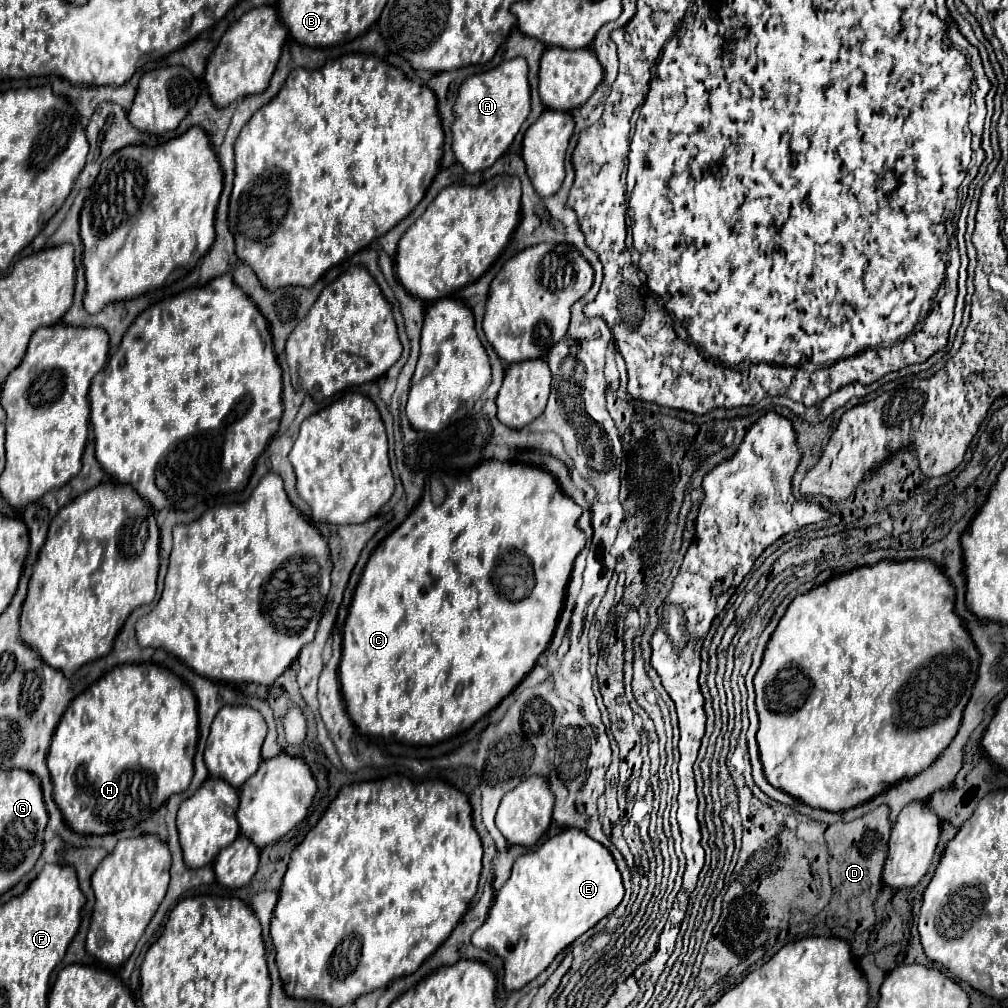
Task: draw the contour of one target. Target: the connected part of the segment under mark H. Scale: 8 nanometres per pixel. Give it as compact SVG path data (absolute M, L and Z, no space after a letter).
M151 662L117 666L71 702L53 734L47 754L53 800L77 834L103 836L131 830L161 808L171 794L187 790L195 774L193 754L197 736L195 694L177 674Z

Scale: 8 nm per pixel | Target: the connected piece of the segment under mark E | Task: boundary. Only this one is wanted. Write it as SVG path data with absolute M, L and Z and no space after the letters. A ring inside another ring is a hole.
M567 828L557 836L549 838L535 852L529 852L515 860L509 880L495 896L495 902L489 910L489 918L479 930L475 930L471 942L473 946L489 950L503 958L503 988L507 992L521 990L525 984L537 978L563 948L567 948L573 940L577 940L581 934L593 928L601 918L611 914L621 900L621 874L609 850L593 838L589 838L583 830Z

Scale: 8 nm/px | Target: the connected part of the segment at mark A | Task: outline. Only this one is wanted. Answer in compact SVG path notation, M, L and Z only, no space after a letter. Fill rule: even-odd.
M513 58L489 72L469 76L453 106L453 154L467 172L479 172L495 164L495 160L511 146L515 134L529 114L531 94L527 82L525 58Z

